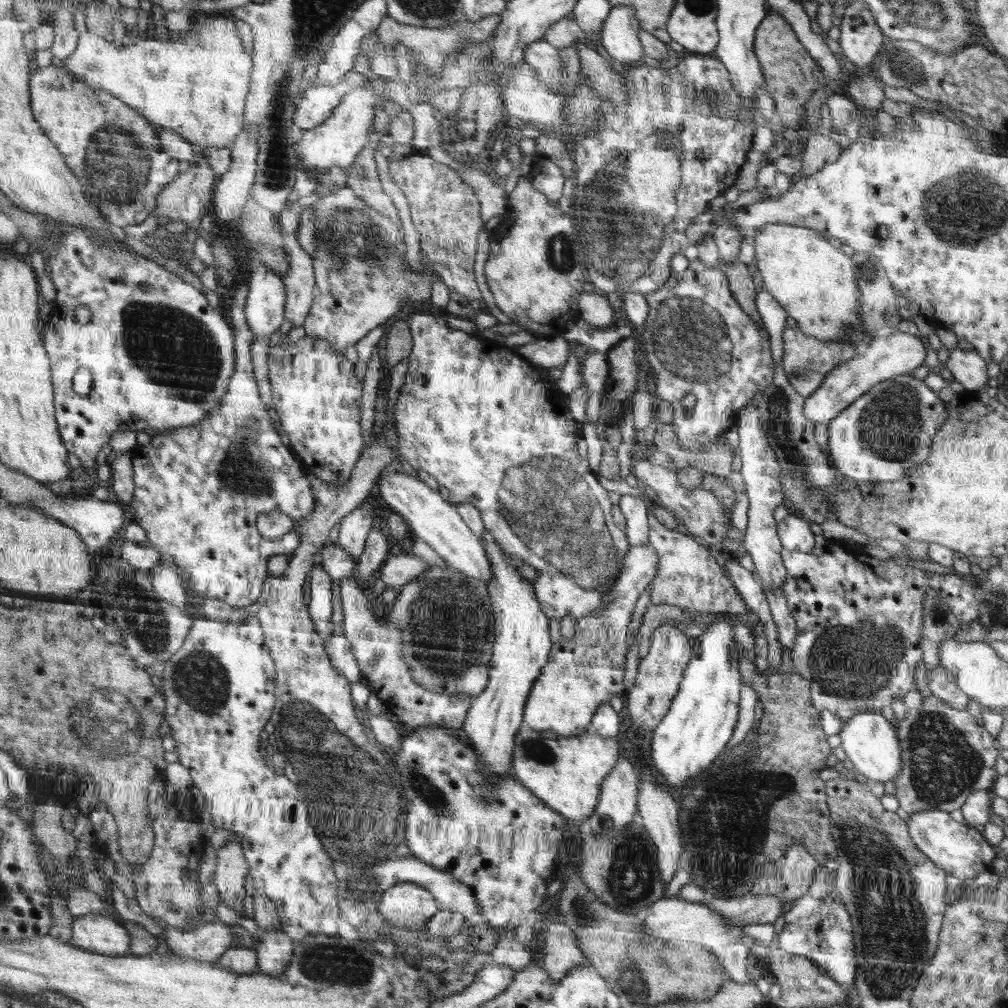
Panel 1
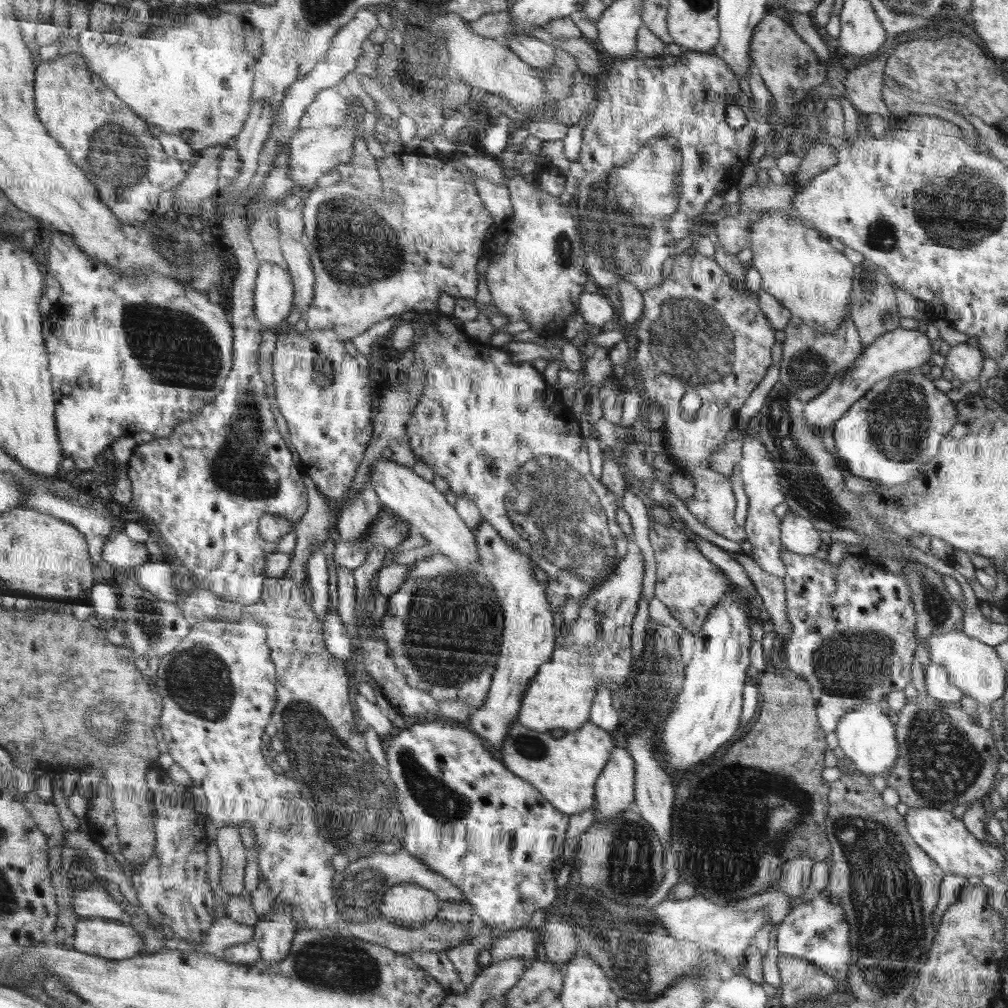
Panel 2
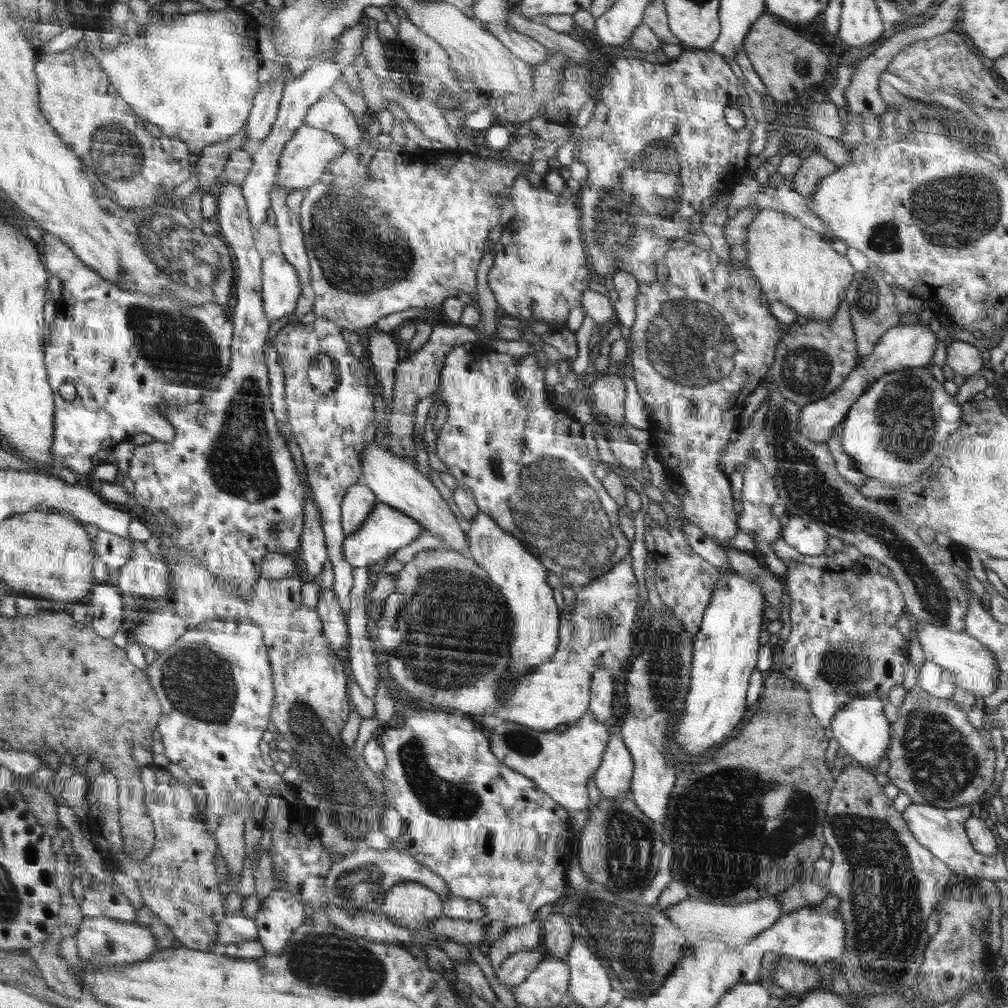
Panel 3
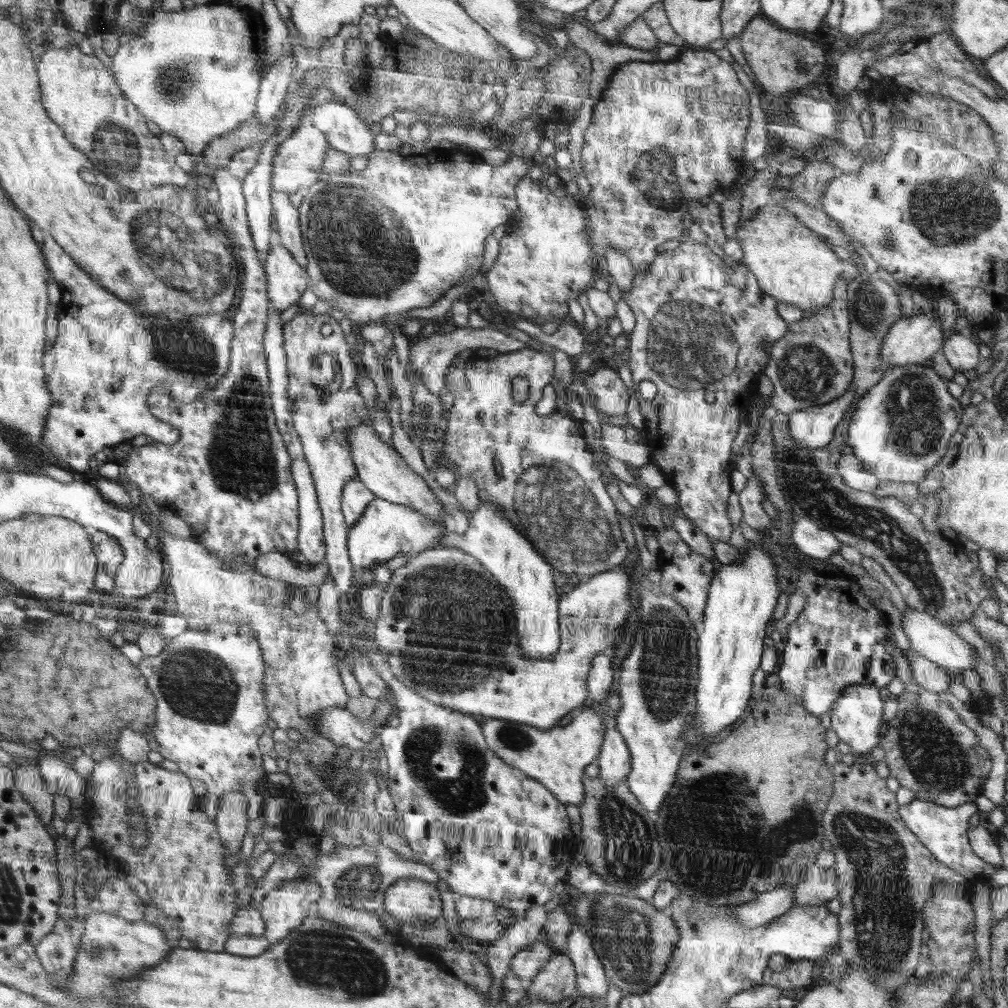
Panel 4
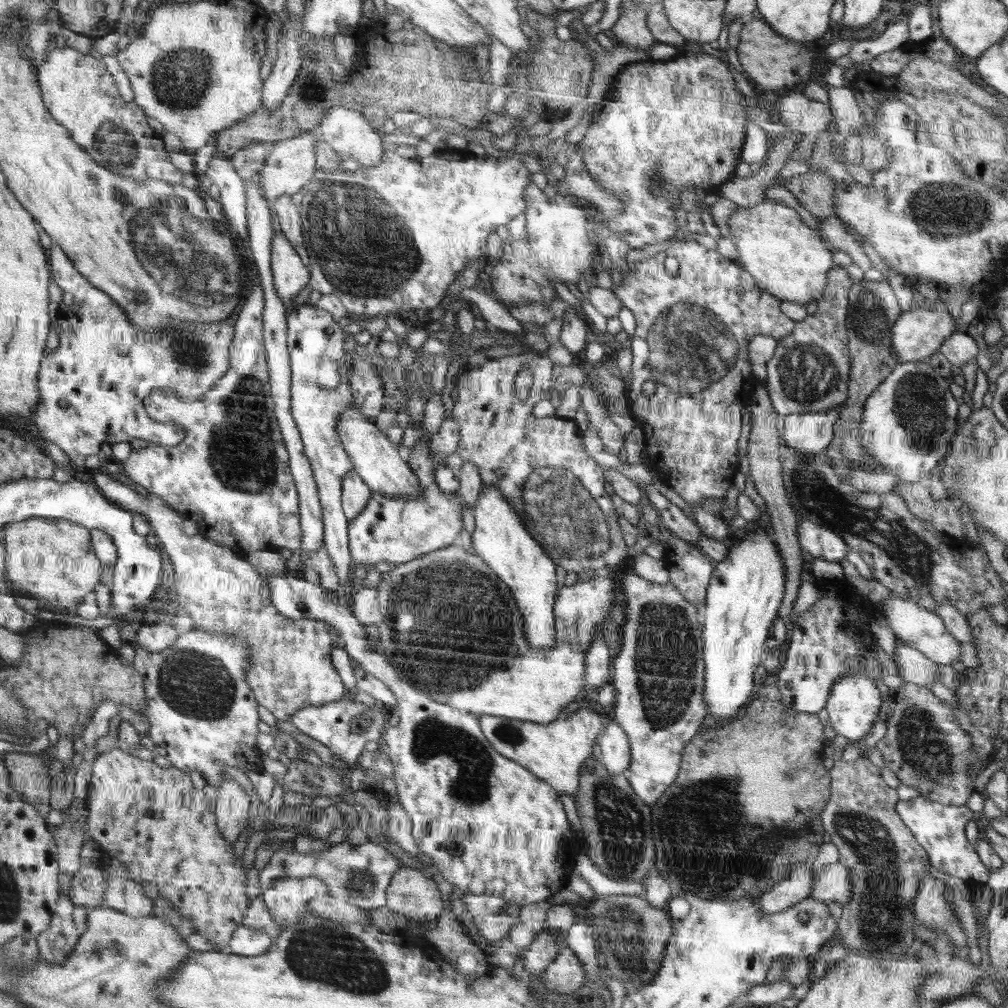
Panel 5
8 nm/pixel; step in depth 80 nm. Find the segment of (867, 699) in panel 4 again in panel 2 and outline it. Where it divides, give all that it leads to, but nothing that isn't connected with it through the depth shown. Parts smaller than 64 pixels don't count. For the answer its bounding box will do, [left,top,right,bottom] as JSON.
[835,704,898,778]

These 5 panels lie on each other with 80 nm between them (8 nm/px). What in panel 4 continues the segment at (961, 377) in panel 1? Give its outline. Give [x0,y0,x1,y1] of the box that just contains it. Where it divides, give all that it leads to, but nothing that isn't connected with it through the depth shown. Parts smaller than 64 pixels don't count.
[941,335,982,375]

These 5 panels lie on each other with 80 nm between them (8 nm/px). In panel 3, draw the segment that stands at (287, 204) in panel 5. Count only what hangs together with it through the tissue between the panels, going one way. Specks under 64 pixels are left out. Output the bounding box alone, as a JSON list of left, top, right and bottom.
[270,189,311,287]

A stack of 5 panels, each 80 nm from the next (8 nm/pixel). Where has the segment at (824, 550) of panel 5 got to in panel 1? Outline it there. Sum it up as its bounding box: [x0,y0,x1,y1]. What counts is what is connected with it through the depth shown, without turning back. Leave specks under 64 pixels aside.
[779,515,814,553]

